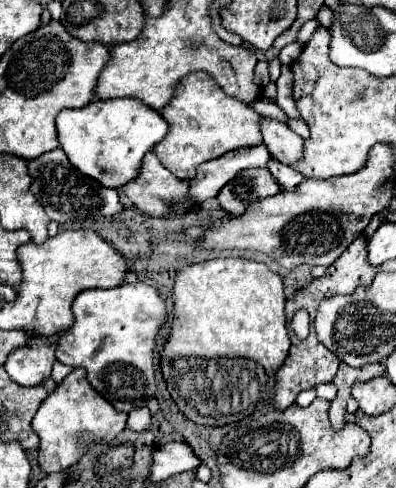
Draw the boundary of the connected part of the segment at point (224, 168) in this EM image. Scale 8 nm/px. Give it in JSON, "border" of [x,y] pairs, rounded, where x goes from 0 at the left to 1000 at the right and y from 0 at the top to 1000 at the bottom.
{"border":[[[659,295],[649,303],[619,303],[604,311],[563,316],[548,328],[528,328],[497,344],[497,361],[482,369],[477,398],[487,398],[497,414],[543,406],[553,389],[573,373],[583,373],[604,352],[629,348],[629,344],[674,344],[679,324],[684,316],[674,299]]]}

